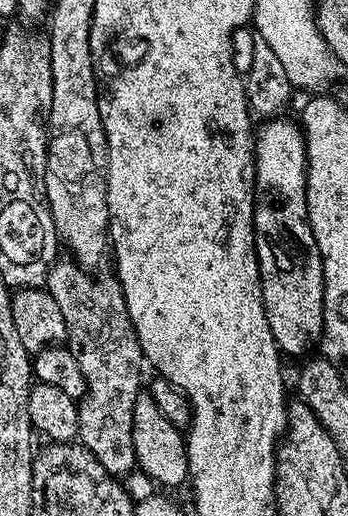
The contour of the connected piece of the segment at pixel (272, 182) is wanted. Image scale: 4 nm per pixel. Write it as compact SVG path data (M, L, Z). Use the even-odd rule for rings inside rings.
M277 116L259 124L254 138L254 246L258 256L260 267L260 279L262 280L262 298L264 299L264 311L268 315L268 327L272 327L274 342L278 344L279 350L287 358L298 357L306 353L310 348L317 346L322 340L324 331L324 267L320 247L316 243L316 235L312 235L310 226L310 208L306 202L306 136L302 133L302 126L297 120L286 121L285 116Z

